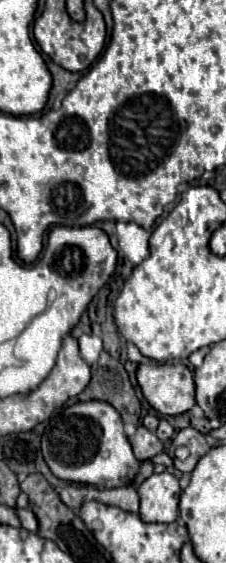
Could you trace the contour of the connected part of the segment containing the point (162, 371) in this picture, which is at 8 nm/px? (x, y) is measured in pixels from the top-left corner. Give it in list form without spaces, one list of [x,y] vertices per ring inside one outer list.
[[[140,364],[138,384],[144,398],[162,416],[178,416],[196,406],[194,400],[194,376],[184,364]]]

